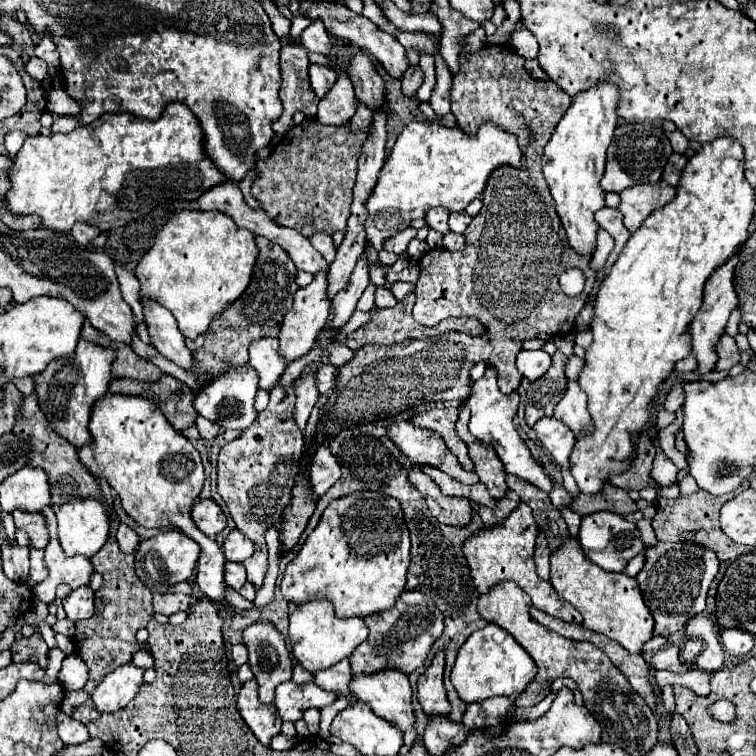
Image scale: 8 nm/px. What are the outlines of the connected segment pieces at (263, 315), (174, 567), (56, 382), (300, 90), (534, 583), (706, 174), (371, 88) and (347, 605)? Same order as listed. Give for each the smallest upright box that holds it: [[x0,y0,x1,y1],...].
[[131,236,299,392],[135,530,199,592],[33,338,117,448],[273,44,319,134],[463,504,581,624],[569,138,755,494],[347,52,387,110],[281,492,409,618]]

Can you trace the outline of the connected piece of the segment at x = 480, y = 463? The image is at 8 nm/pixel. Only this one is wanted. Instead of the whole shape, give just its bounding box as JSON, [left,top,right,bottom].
[457,404,507,500]

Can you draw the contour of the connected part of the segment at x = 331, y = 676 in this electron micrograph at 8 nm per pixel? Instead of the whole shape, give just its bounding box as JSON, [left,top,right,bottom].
[313,660,353,700]

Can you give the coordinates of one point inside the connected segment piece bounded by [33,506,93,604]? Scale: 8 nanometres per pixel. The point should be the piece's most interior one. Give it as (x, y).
(75, 571)

